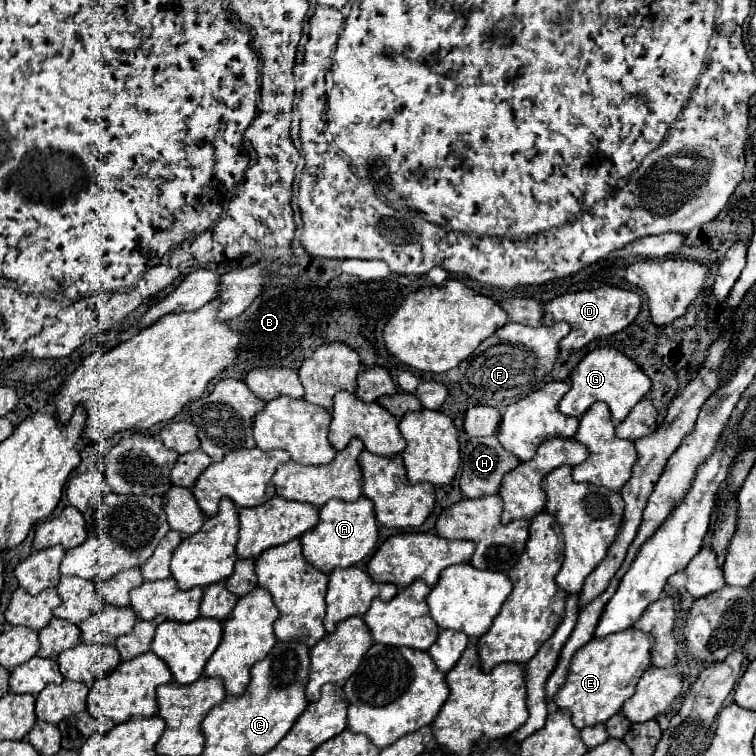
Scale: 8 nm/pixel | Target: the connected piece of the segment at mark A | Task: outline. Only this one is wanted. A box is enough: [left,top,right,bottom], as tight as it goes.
[302,497,378,573]

